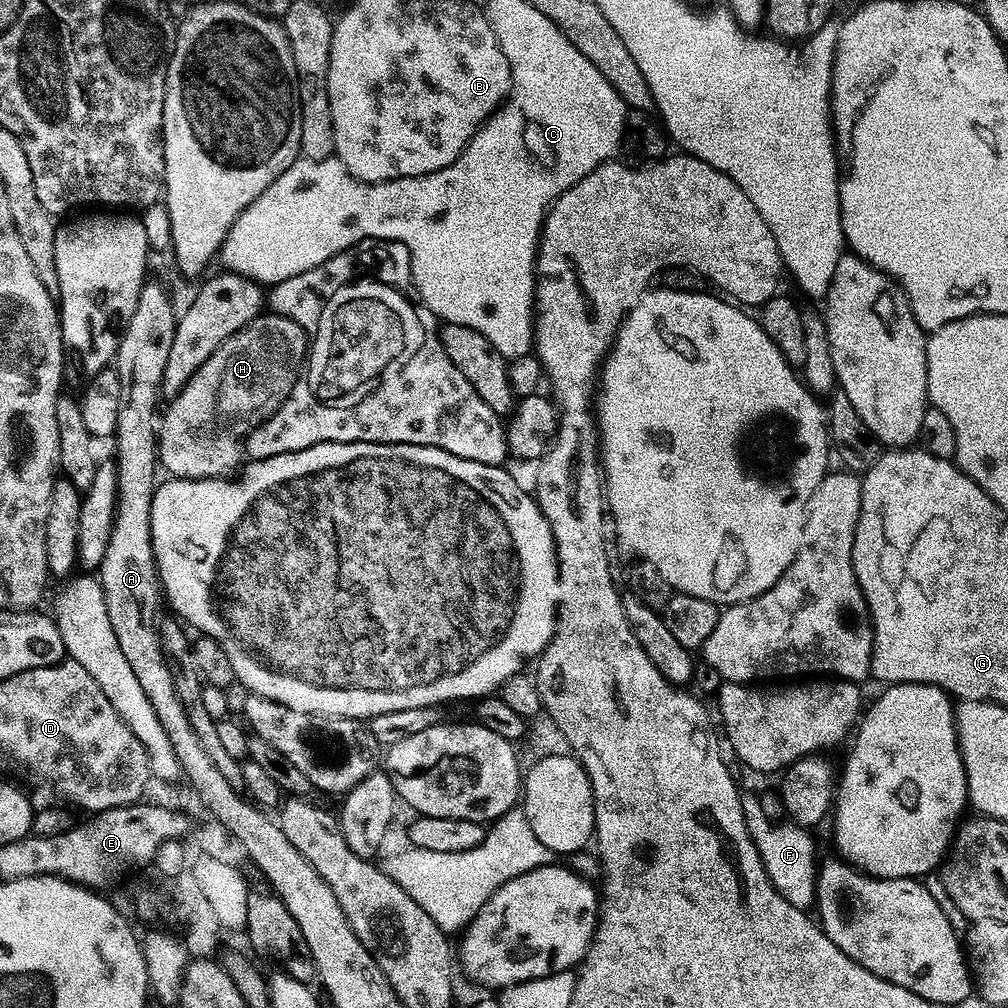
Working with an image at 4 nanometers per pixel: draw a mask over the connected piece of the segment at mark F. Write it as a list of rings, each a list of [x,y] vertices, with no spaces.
[[[745,795],[744,816],[748,820],[748,832],[760,852],[766,874],[770,882],[795,908],[811,909],[816,903],[816,878],[818,875],[818,859],[816,860],[816,844],[812,841],[813,833],[801,828],[795,822],[788,824],[771,824],[760,800],[756,796]]]

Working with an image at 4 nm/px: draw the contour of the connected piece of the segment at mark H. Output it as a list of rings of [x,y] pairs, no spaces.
[[[271,314],[261,315],[238,334],[232,335],[207,360],[191,382],[177,395],[168,415],[163,415],[158,432],[158,460],[173,479],[208,480],[233,477],[245,463],[245,443],[248,433],[258,428],[293,396],[296,383],[301,383],[302,373],[310,355],[310,336],[294,321]]]

